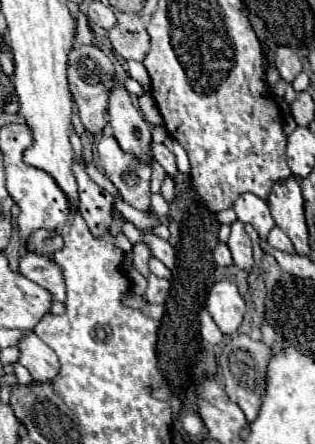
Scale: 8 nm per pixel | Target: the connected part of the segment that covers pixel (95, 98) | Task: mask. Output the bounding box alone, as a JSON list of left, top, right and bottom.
[67,46,115,134]

